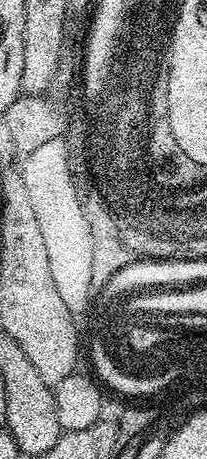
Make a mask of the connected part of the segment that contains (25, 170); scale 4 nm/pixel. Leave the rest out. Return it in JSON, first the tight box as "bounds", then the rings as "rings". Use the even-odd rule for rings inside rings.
{"bounds":[19,138,92,315],"rings":[[[64,138],[44,141],[38,149],[22,158],[19,172],[29,197],[29,205],[42,232],[47,259],[50,261],[51,279],[58,288],[59,296],[67,303],[67,311],[80,315],[91,301],[88,288],[92,256],[85,245],[88,237],[84,221],[86,215],[67,171],[63,143]],[[57,251],[60,251],[58,255]]]}

